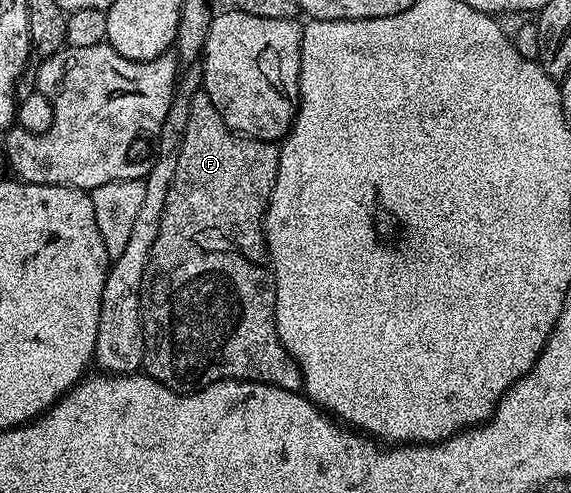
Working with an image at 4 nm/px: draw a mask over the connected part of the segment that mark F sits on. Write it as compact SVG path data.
M203 91L194 94L186 123L186 135L182 139L182 151L178 155L178 171L174 171L174 179L166 195L166 207L162 211L162 227L158 227L158 239L154 239L154 247L150 251L144 272L144 286L140 288L140 306L144 324L142 369L147 376L153 377L158 383L162 383L175 393L194 393L197 389L205 389L210 383L226 380L257 381L295 393L303 390L302 371L295 359L286 351L276 330L276 281L272 277L272 266L268 260L268 246L264 244L264 212L268 210L268 200L274 191L279 158L279 148L273 142L259 141L253 137L244 137L241 133L235 133L233 129L226 127L214 103L210 103L210 95L206 95Z

